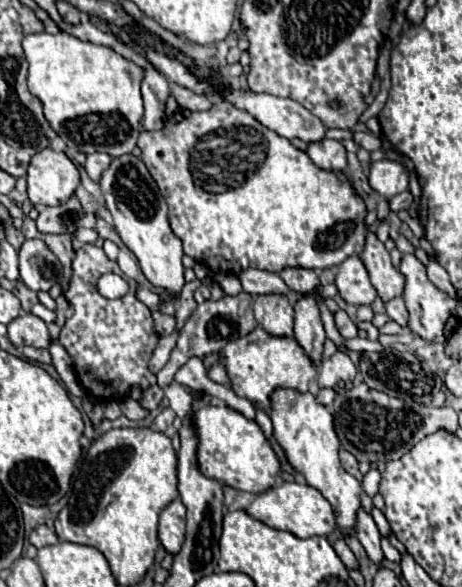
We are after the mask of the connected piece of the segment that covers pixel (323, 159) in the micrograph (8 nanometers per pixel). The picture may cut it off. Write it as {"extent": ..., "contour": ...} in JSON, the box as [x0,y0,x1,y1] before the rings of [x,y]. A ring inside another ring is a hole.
{"extent":[306,138,346,170],"contour":[[[322,138],[320,142],[310,142],[306,154],[312,158],[312,162],[324,170],[346,170],[346,150],[340,142]]]}

